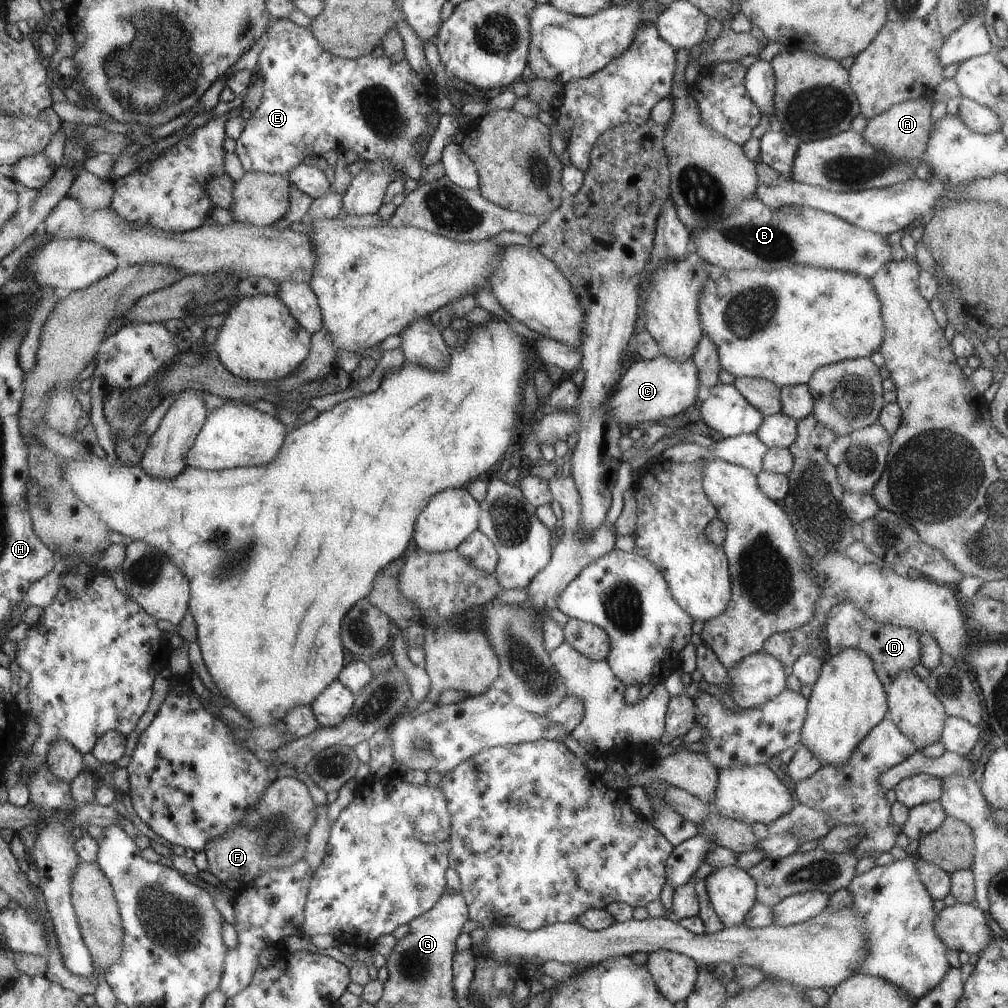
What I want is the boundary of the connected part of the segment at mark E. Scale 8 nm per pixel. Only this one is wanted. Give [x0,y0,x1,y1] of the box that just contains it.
[234,19,436,178]

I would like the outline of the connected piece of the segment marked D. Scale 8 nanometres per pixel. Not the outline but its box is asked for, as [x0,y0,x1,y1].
[822,602,921,685]

